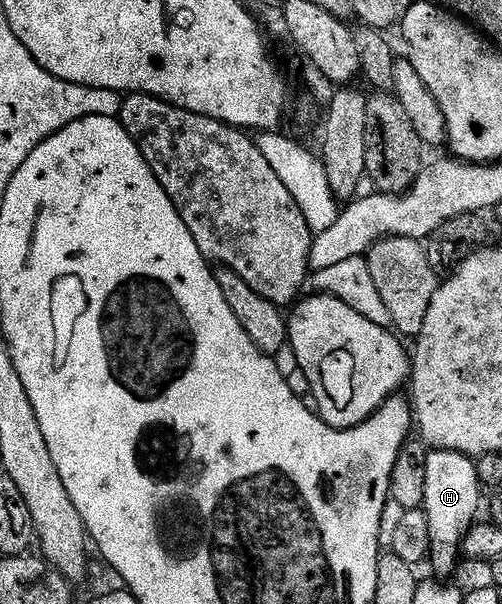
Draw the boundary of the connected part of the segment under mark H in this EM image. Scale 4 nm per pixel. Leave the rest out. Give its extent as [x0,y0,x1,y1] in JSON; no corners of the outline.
[423,450,482,579]

